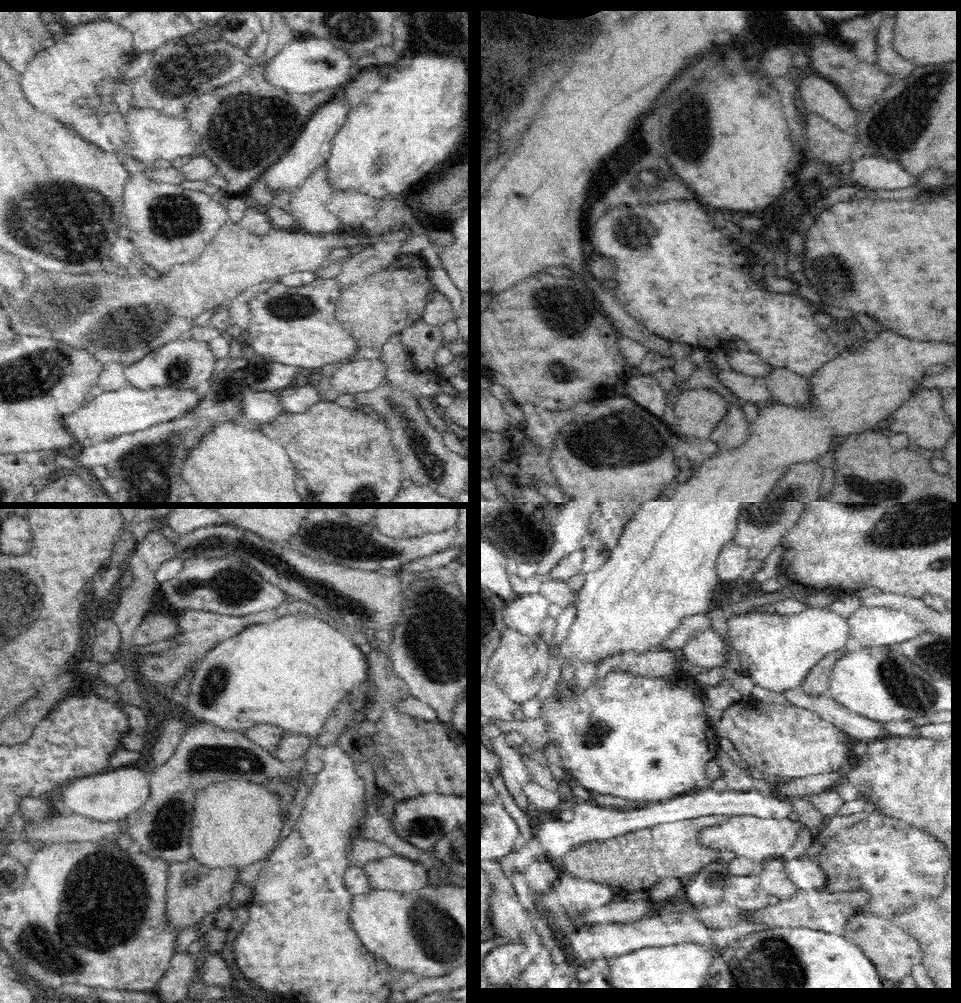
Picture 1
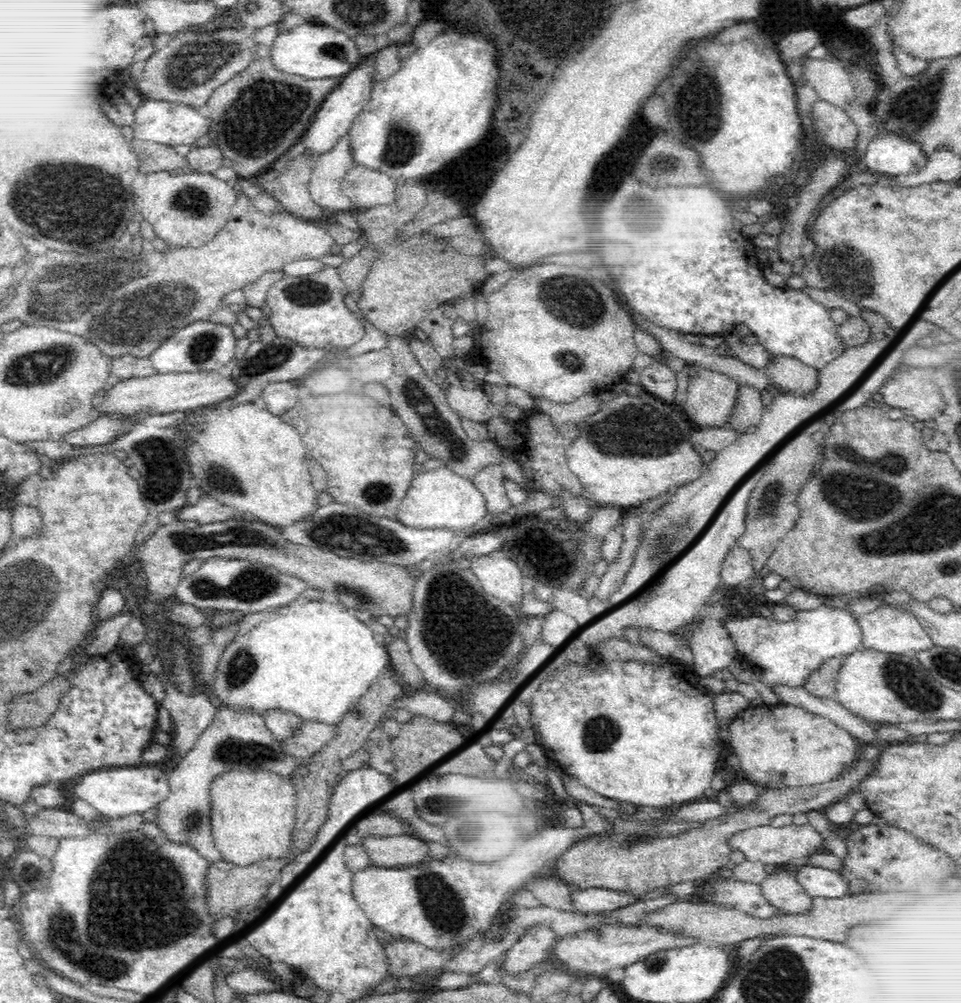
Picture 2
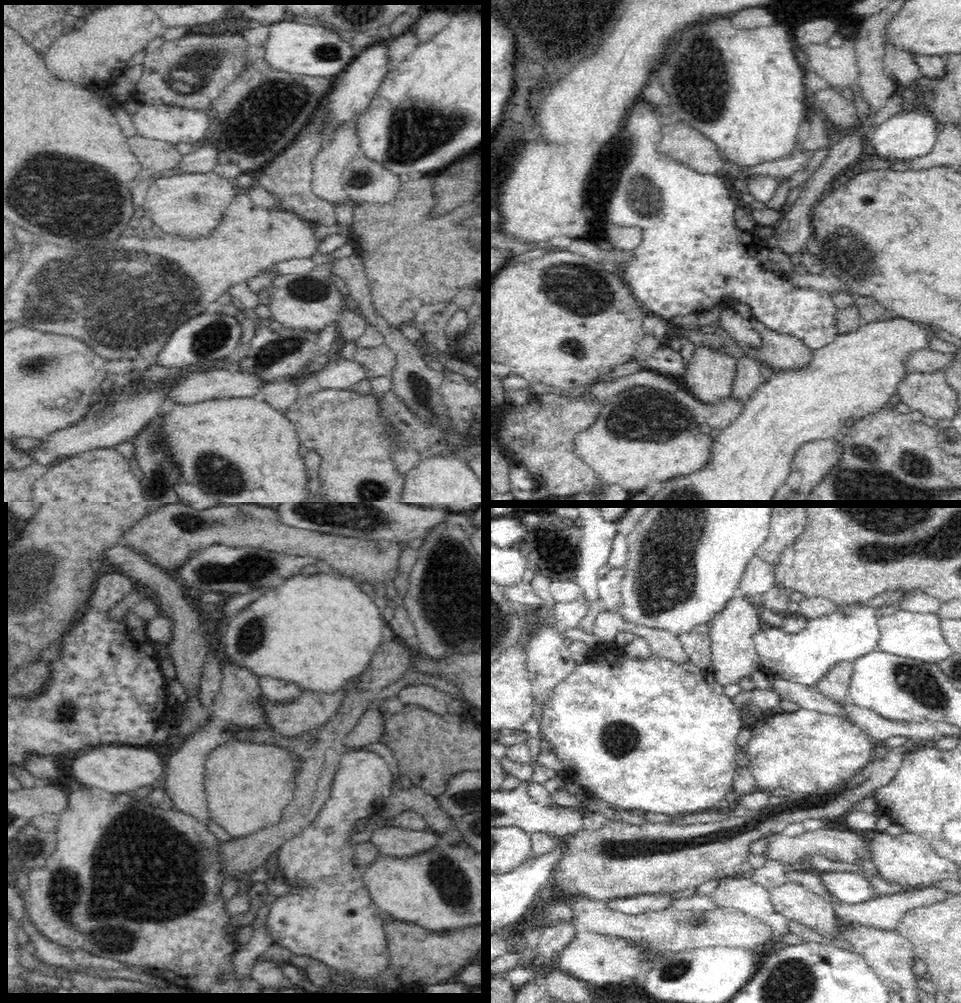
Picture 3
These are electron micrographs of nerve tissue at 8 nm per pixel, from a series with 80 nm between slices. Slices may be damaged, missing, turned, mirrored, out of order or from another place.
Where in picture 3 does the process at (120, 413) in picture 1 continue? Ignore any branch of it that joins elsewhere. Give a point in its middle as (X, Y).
(216, 384)

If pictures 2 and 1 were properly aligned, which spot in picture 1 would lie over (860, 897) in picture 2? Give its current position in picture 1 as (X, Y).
(851, 885)

